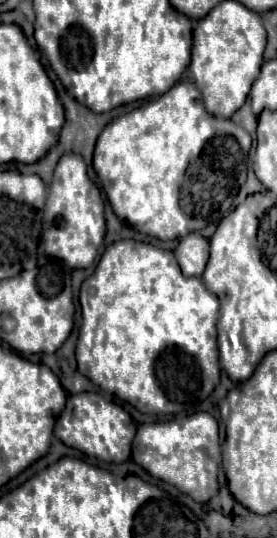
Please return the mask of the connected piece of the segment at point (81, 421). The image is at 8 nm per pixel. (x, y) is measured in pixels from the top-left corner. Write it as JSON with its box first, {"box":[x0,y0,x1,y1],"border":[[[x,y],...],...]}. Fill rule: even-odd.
{"box":[55,392,135,462],"border":[[[83,392],[67,398],[67,406],[57,418],[55,424],[55,436],[65,444],[79,452],[85,452],[87,456],[95,456],[103,462],[125,462],[131,456],[131,442],[135,436],[135,422],[133,418],[113,402],[107,402],[97,392]]]}

